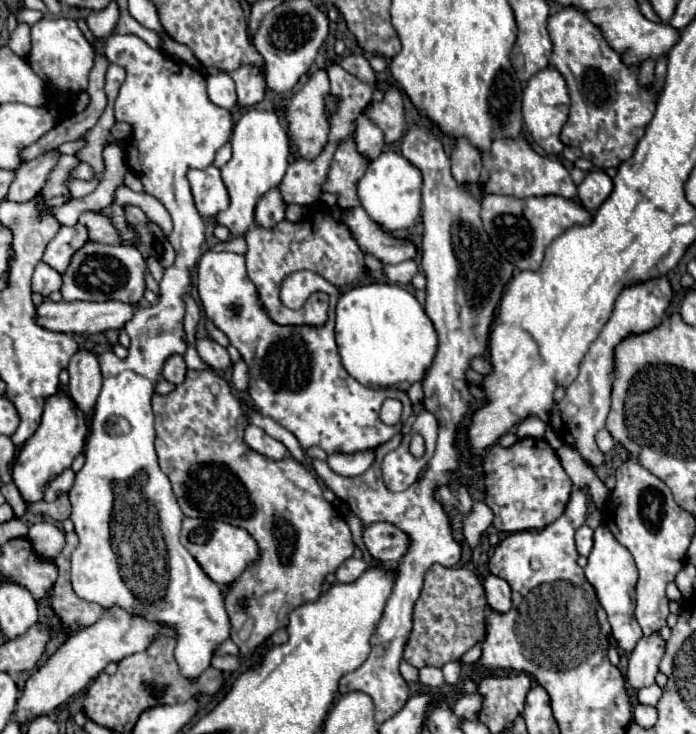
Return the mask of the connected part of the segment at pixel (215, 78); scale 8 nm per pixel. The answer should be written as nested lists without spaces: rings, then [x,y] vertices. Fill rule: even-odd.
[[[216,73],[208,77],[208,97],[212,103],[224,109],[232,109],[236,105],[236,89],[234,81],[228,73]]]

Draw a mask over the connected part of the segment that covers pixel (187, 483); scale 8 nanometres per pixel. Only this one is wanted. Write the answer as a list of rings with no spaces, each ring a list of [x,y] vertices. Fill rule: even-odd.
[[[188,369],[186,379],[176,387],[176,391],[172,391],[172,393],[168,393],[168,395],[154,395],[154,397],[152,397],[152,411],[154,411],[154,417],[156,417],[156,453],[158,453],[160,469],[168,475],[168,479],[170,479],[170,483],[172,483],[172,489],[174,489],[174,495],[176,495],[176,499],[178,499],[178,503],[180,503],[182,513],[184,513],[186,517],[216,519],[216,521],[222,519],[222,521],[226,521],[226,523],[230,523],[230,525],[236,525],[236,527],[246,529],[246,531],[258,541],[260,557],[258,557],[258,559],[230,585],[228,593],[224,595],[226,613],[228,613],[230,625],[232,625],[232,629],[230,629],[230,639],[238,645],[240,655],[250,655],[258,645],[262,645],[276,629],[280,629],[280,627],[286,623],[286,619],[280,617],[280,609],[282,609],[282,607],[298,607],[298,605],[302,605],[302,603],[306,603],[306,601],[314,601],[314,599],[320,597],[324,577],[326,577],[330,571],[336,571],[338,565],[342,565],[342,561],[346,561],[346,557],[352,557],[352,553],[354,553],[354,549],[356,549],[356,545],[354,545],[354,541],[352,541],[352,533],[350,533],[350,529],[348,529],[344,517],[334,509],[332,503],[328,503],[328,501],[322,497],[322,489],[320,489],[316,477],[314,477],[302,463],[298,463],[298,461],[292,459],[292,457],[274,463],[274,461],[262,457],[260,453],[252,451],[250,447],[246,447],[246,443],[244,443],[244,429],[246,429],[246,425],[248,425],[248,419],[246,419],[246,415],[244,415],[244,411],[242,411],[242,407],[240,407],[240,401],[232,395],[232,387],[230,387],[228,381],[222,379],[220,375],[214,375],[210,369],[208,369],[208,371],[206,371],[206,369],[202,369],[202,371],[192,371],[192,369]],[[248,617],[250,617],[250,621],[252,621],[250,633],[242,633],[242,629],[244,629],[246,623],[248,623]]]

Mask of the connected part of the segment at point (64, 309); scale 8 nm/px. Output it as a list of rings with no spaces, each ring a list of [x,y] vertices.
[[[44,301],[38,305],[38,323],[50,331],[62,331],[62,333],[104,333],[110,329],[124,329],[126,321],[134,317],[138,305],[122,303],[122,301],[102,301],[102,303],[90,303],[90,301]]]

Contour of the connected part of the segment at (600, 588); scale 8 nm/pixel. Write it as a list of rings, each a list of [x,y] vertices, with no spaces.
[[[600,525],[598,529],[594,529],[594,547],[588,555],[588,565],[584,571],[586,571],[586,579],[596,589],[600,605],[608,613],[612,637],[616,639],[620,649],[624,649],[626,653],[632,653],[636,643],[642,639],[642,629],[634,617],[634,587],[636,587],[638,571],[630,551],[616,541],[616,537],[606,525]]]

